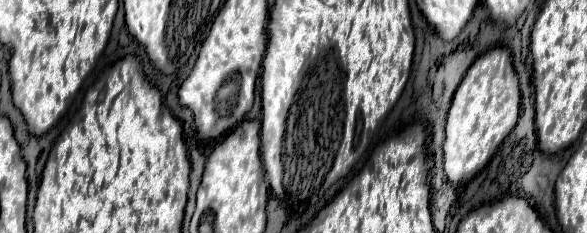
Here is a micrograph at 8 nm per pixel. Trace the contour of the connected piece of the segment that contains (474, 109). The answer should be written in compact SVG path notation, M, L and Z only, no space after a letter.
M491 48L481 54L467 70L459 84L449 114L447 114L447 138L443 142L443 168L449 182L469 182L481 172L499 144L507 138L519 118L521 94L519 80L513 68L511 52L507 48Z

